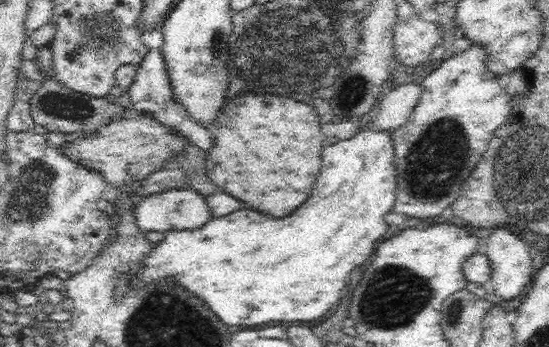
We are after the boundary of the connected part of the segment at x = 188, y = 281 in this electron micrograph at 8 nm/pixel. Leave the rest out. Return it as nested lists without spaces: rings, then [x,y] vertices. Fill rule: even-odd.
[[[369,122],[362,129],[360,127],[355,134],[350,135],[351,138],[339,140],[331,146],[325,146],[323,150],[323,168],[319,172],[319,178],[315,182],[315,188],[311,192],[311,196],[307,198],[307,202],[303,202],[297,210],[293,210],[289,216],[283,218],[275,218],[269,214],[263,214],[255,208],[245,208],[245,210],[237,210],[225,218],[211,218],[205,226],[194,231],[179,231],[166,233],[164,241],[157,244],[158,249],[155,250],[155,256],[149,260],[149,266],[146,268],[145,277],[156,278],[163,274],[175,274],[175,278],[179,278],[179,282],[183,282],[183,286],[187,286],[191,292],[199,294],[209,306],[211,310],[215,310],[215,314],[219,314],[227,324],[263,324],[263,322],[317,322],[317,320],[325,320],[327,314],[333,314],[335,306],[339,304],[339,298],[345,290],[347,284],[347,276],[361,264],[365,264],[373,252],[375,252],[375,242],[379,242],[383,238],[383,234],[387,234],[389,224],[385,220],[385,214],[389,210],[393,210],[395,200],[397,200],[397,162],[396,148],[394,139],[394,130],[386,127],[374,126],[374,122]]]

